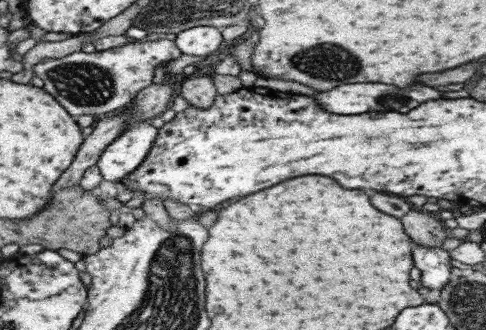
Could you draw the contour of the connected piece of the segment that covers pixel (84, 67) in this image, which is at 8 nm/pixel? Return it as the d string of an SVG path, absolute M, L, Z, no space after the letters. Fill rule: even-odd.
M133 40L125 45L94 53L71 53L63 58L46 60L31 67L43 81L42 89L58 101L72 117L101 115L126 107L138 91L151 85L155 67L177 59L179 49L173 40Z

